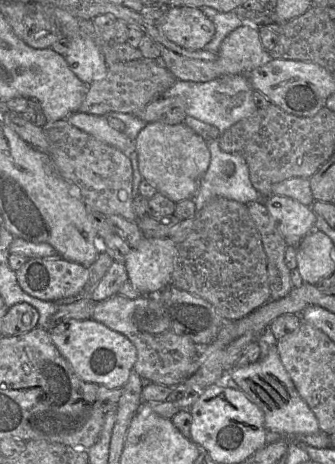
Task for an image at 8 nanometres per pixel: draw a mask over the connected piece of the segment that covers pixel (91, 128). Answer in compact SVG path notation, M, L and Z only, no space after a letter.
M76 111L68 115L66 121L96 140L115 147L122 152L127 151L132 145L132 141L124 132L115 130L109 125L105 116Z

